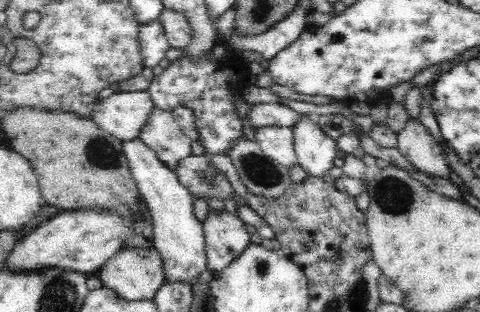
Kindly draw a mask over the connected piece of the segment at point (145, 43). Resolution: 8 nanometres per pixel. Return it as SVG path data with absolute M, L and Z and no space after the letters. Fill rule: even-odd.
M157 18L140 25L138 37L143 64L152 69L165 58L165 52L170 48L161 21Z

